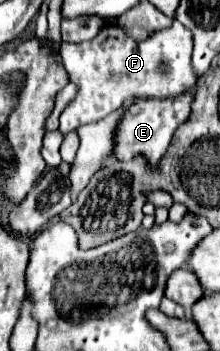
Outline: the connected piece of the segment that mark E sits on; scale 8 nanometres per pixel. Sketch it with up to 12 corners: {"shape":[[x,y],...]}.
{"shape":[[192,91],[138,99],[116,131],[114,157],[152,165],[190,117]]}

